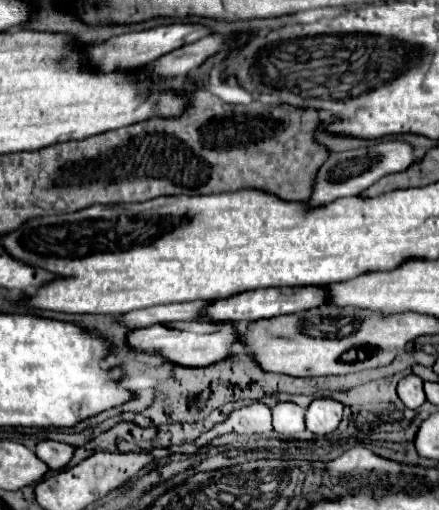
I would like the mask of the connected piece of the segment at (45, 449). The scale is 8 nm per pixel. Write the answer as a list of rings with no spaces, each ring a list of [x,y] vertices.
[[[44,440],[36,444],[36,456],[50,466],[50,470],[62,470],[68,460],[74,454],[74,448],[64,442],[54,442],[54,440]]]

